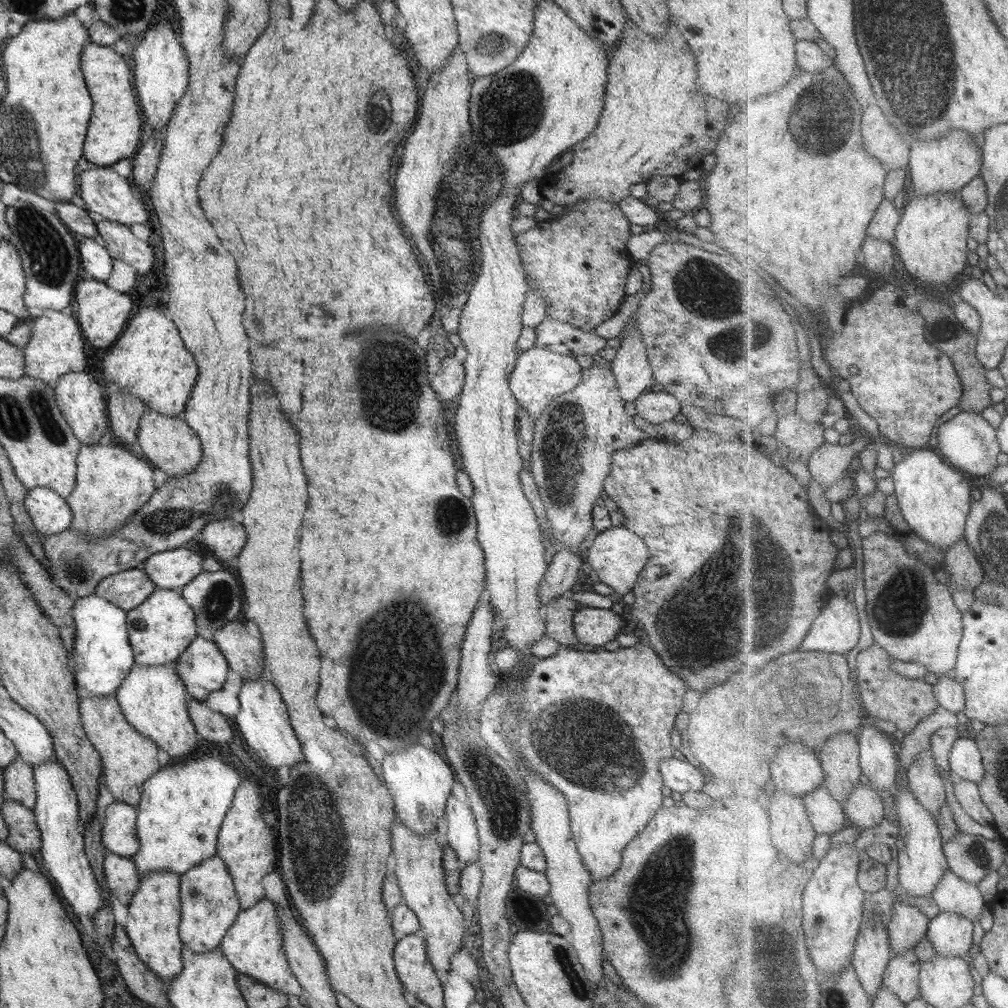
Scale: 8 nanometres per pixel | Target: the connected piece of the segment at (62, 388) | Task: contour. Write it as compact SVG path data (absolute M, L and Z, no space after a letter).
M70 372L62 375L58 379L58 384L54 387L54 399L58 409L62 411L62 416L66 419L72 433L83 445L93 445L100 442L100 438L106 429L109 428L107 415L107 395L106 384L98 382L91 373Z

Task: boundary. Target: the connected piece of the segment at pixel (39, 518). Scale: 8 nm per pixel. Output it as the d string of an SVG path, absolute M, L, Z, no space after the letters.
M48 487L28 490L24 506L41 536L60 533L72 522L72 509L66 499Z

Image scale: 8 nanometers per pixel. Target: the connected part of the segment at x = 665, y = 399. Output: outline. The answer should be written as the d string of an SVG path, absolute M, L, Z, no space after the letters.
M654 388L642 393L635 401L636 415L652 424L670 421L681 412L681 402L665 389Z

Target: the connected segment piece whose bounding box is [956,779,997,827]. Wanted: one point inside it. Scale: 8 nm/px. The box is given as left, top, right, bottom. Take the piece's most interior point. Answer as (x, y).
(969, 793)

